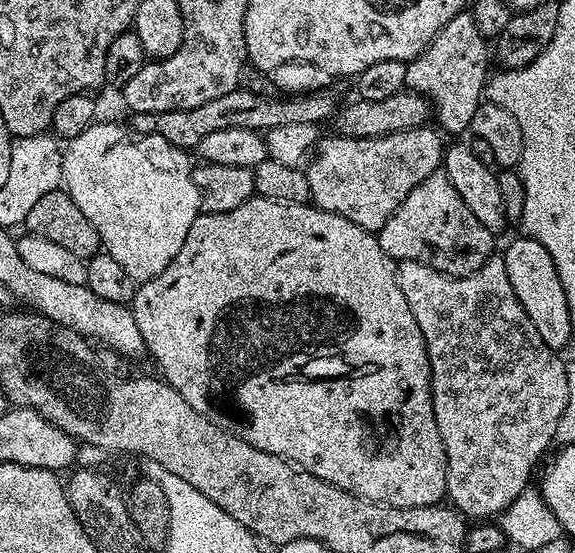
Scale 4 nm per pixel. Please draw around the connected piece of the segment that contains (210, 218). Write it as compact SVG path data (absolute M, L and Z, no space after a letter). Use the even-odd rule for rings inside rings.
M253 197L229 213L199 214L189 228L177 257L173 257L173 261L169 261L157 277L136 286L129 306L133 321L137 321L137 329L141 329L146 354L151 354L159 366L158 374L173 389L177 389L177 393L181 393L181 397L197 409L197 413L226 428L232 426L232 415L235 418L235 434L249 445L288 459L302 471L313 473L313 477L321 477L321 481L368 499L370 503L385 507L433 507L442 504L447 493L445 445L441 441L441 433L437 433L437 421L433 417L427 346L417 319L413 317L413 309L409 309L409 301L405 301L405 293L401 293L401 285L397 285L396 266L396 260L381 249L378 238L372 232L361 229L361 225L353 225L353 221L345 217L337 217L337 213L322 211L320 207L307 203L278 203ZM390 411L399 415L399 424L395 431L389 432L380 441L375 451L375 435L371 432L367 415L375 419Z

